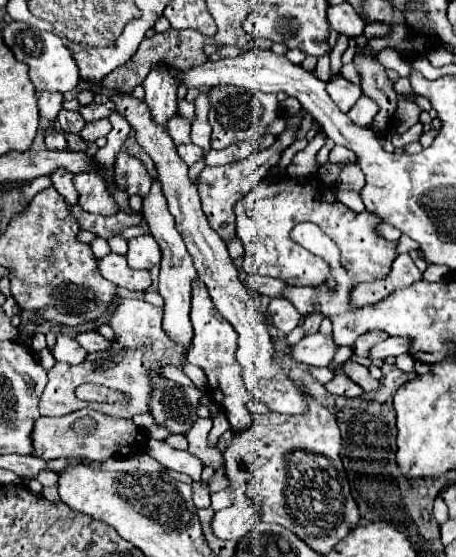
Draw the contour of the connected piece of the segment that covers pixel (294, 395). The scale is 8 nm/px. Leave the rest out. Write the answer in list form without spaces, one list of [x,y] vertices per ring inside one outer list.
[[[116,94],[114,96],[116,110],[128,120],[128,124],[136,130],[138,144],[152,156],[158,168],[158,178],[162,182],[162,192],[168,200],[168,208],[176,220],[176,230],[182,234],[188,252],[194,258],[194,266],[198,270],[198,278],[206,284],[212,302],[216,304],[218,312],[234,326],[238,332],[238,352],[236,360],[240,362],[244,370],[244,382],[248,392],[254,400],[266,404],[272,412],[280,414],[304,414],[308,410],[306,396],[296,386],[296,382],[288,376],[288,372],[280,366],[280,362],[274,358],[276,350],[272,344],[272,338],[268,334],[268,320],[264,318],[260,310],[260,302],[252,296],[252,292],[244,286],[244,282],[238,276],[238,270],[234,266],[234,260],[230,258],[226,244],[220,236],[208,226],[208,218],[204,218],[204,212],[200,208],[200,196],[194,186],[194,182],[188,178],[188,166],[186,162],[176,154],[176,144],[166,134],[164,128],[156,126],[150,118],[148,106],[140,100],[136,100],[132,94]]]

